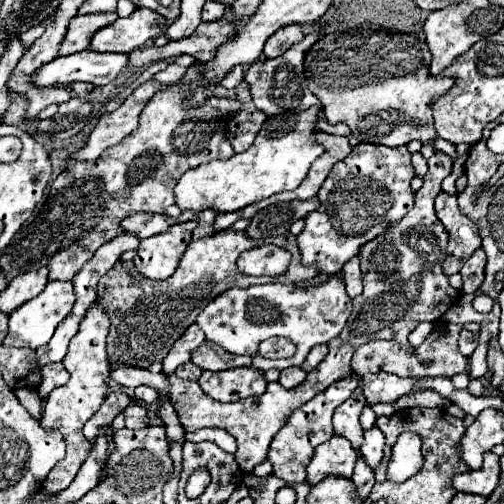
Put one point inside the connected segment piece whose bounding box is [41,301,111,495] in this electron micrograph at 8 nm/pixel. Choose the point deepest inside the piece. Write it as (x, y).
(67, 408)

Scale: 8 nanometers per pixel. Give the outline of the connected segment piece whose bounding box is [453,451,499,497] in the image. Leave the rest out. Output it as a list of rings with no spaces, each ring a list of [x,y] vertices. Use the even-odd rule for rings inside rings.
[[[495,453],[483,455],[483,467],[477,471],[465,471],[453,475],[453,487],[465,493],[479,493],[489,497],[499,479],[499,457]]]

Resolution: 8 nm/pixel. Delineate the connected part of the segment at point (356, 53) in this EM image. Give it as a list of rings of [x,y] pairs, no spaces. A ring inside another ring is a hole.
[[[355,29],[351,33],[321,33],[319,41],[315,41],[315,45],[305,53],[305,77],[311,93],[317,95],[323,105],[325,119],[333,125],[347,123],[351,133],[361,143],[381,143],[387,147],[399,147],[413,139],[431,143],[437,137],[433,129],[431,101],[441,97],[449,87],[453,87],[453,78],[429,75],[429,55],[431,53],[425,45],[425,35],[423,39],[417,39],[415,35],[407,33],[367,33],[363,29]],[[393,67],[399,69],[399,75],[393,73]]]

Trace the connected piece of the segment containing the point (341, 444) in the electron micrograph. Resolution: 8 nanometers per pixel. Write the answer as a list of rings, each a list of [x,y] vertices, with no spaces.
[[[333,435],[329,441],[321,443],[315,449],[315,455],[307,467],[307,483],[313,485],[315,481],[321,481],[327,473],[351,477],[355,461],[357,451],[351,447],[351,441],[341,435]]]

